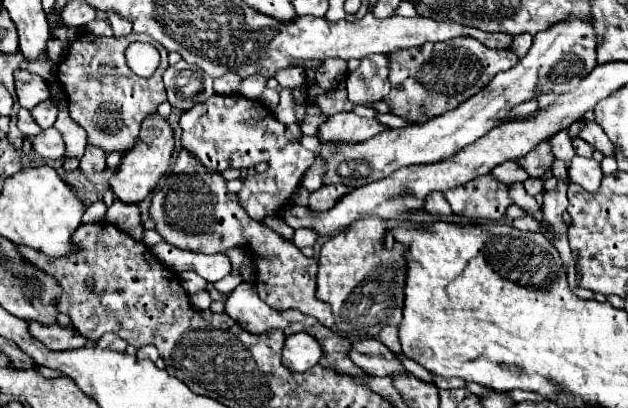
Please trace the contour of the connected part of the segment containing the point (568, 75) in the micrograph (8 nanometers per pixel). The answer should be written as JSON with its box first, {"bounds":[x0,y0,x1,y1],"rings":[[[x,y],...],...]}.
{"bounds":[319,21,597,185],"rings":[[[563,21],[561,25],[553,25],[553,29],[547,29],[545,33],[537,33],[533,39],[533,47],[523,59],[519,59],[515,67],[511,67],[509,71],[497,73],[497,77],[493,77],[493,81],[489,81],[489,85],[481,89],[481,93],[473,95],[457,109],[443,113],[441,117],[433,117],[423,125],[409,125],[403,129],[383,131],[367,141],[321,143],[319,155],[327,165],[327,171],[323,173],[323,185],[341,183],[341,175],[337,173],[337,167],[343,161],[365,161],[371,169],[371,173],[367,175],[367,183],[371,183],[407,165],[421,165],[421,163],[427,165],[427,163],[443,161],[445,157],[453,157],[453,153],[477,141],[489,129],[499,125],[499,121],[505,117],[505,113],[511,107],[523,101],[535,99],[537,95],[565,93],[575,89],[581,83],[581,79],[587,77],[597,65],[595,47],[597,47],[595,29],[587,21]]]}

